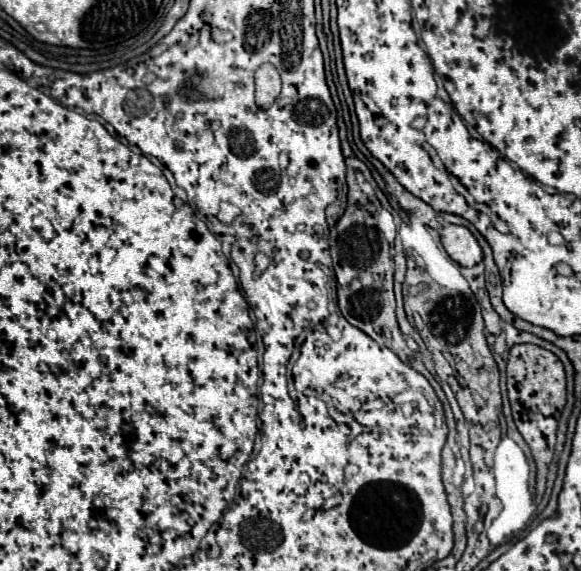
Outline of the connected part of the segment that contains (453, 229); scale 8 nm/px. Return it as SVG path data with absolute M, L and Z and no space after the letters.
M447 225L441 229L441 243L447 255L461 267L473 267L483 261L483 251L471 231L463 225Z

